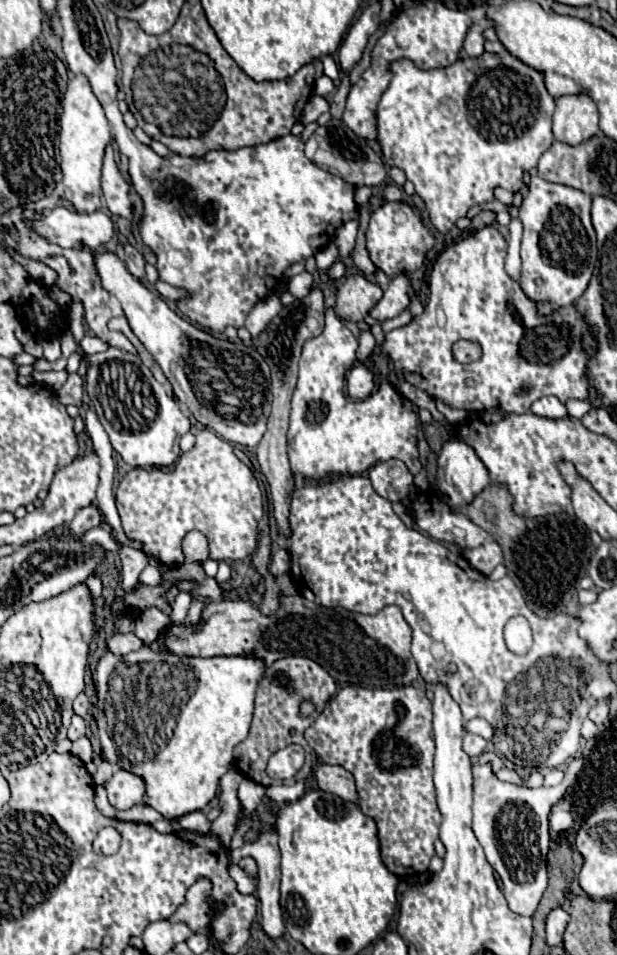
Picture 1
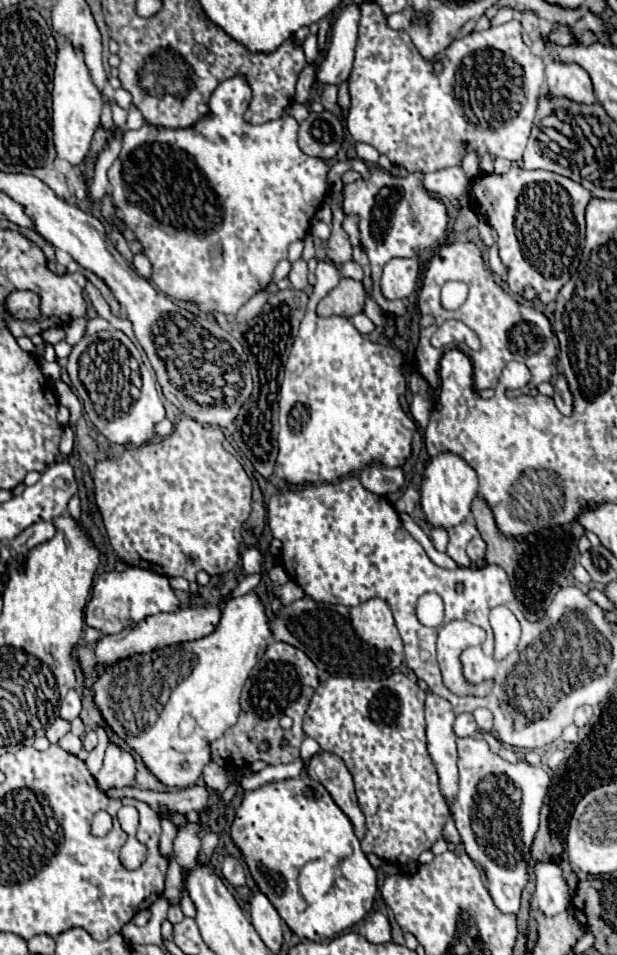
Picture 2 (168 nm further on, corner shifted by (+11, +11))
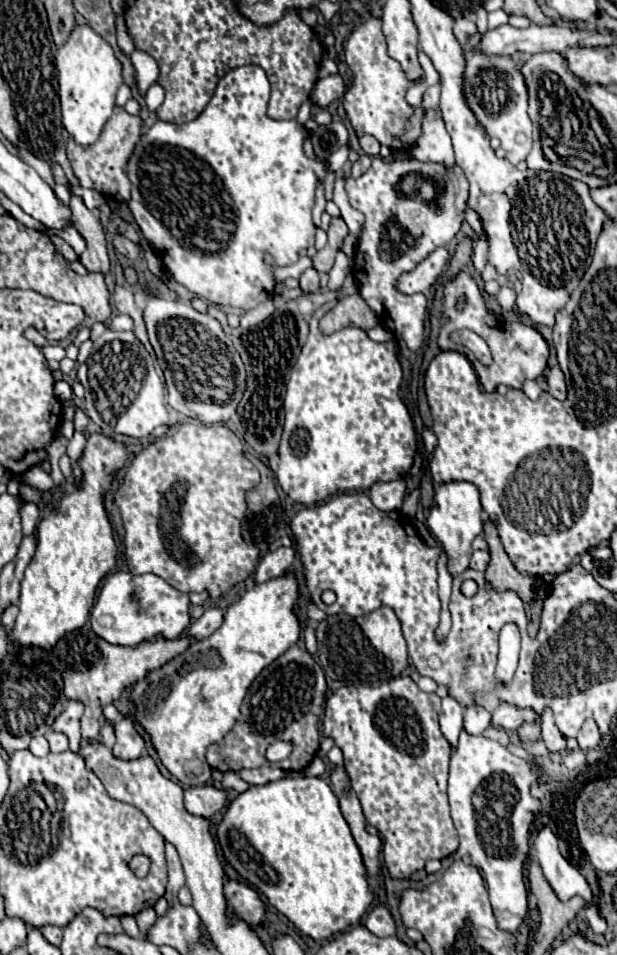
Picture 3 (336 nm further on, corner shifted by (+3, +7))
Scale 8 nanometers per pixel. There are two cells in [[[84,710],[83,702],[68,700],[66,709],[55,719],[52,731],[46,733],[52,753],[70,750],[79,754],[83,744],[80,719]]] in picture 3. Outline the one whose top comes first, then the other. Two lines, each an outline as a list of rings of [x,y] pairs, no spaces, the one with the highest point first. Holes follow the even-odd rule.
[[[68,700],[66,709],[55,719],[52,730],[60,731],[67,735],[70,751],[78,753],[82,747],[83,740],[80,731],[80,719],[85,710],[84,704],[78,700]]]
[[[60,731],[46,733],[47,741],[49,741],[50,750],[52,753],[61,753],[70,750],[70,744],[67,735]]]

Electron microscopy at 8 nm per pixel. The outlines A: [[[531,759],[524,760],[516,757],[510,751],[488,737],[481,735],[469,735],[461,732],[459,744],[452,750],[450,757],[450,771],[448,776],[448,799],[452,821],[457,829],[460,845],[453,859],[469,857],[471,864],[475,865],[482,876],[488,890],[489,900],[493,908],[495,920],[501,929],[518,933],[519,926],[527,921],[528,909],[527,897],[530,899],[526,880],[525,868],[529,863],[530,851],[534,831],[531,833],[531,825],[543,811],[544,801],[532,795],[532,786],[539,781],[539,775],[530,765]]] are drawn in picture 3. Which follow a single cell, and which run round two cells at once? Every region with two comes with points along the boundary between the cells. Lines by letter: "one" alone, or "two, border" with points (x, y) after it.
A: one

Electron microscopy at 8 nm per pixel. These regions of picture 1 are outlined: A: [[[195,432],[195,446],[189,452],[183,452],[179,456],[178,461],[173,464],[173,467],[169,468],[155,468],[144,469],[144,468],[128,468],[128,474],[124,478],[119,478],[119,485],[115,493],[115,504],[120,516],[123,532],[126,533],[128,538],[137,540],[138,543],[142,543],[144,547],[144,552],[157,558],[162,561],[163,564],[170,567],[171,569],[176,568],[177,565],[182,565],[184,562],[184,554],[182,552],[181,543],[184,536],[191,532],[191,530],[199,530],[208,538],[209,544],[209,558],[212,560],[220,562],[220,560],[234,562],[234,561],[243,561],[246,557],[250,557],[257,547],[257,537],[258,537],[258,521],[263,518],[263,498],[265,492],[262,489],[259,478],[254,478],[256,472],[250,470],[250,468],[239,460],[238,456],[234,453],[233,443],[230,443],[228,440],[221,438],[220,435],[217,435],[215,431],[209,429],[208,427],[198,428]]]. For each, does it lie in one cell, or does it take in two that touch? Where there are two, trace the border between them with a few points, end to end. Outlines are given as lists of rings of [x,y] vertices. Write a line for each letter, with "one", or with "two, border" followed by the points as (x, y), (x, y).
A: one

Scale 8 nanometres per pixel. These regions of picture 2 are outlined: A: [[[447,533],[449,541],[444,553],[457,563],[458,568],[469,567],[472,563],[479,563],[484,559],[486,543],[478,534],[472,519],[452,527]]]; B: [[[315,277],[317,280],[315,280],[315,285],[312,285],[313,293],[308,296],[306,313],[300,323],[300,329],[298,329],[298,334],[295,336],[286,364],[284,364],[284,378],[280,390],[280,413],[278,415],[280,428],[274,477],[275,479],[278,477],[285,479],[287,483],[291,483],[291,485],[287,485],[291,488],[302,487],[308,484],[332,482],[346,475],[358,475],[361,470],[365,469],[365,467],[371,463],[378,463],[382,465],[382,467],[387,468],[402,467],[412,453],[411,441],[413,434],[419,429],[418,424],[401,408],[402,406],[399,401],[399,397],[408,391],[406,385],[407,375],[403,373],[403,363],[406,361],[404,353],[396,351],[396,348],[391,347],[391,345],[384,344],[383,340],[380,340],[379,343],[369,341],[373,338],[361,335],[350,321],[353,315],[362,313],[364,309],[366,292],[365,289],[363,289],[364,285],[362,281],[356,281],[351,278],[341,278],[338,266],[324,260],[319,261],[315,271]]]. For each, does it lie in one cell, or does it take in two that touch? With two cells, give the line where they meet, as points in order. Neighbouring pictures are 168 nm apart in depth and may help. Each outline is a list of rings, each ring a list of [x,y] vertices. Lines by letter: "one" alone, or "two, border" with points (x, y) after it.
A: two, border (478, 534), (465, 548), (466, 555), (472, 562)
B: two, border (342, 278), (316, 305), (315, 312), (321, 317), (341, 315), (349, 318)

